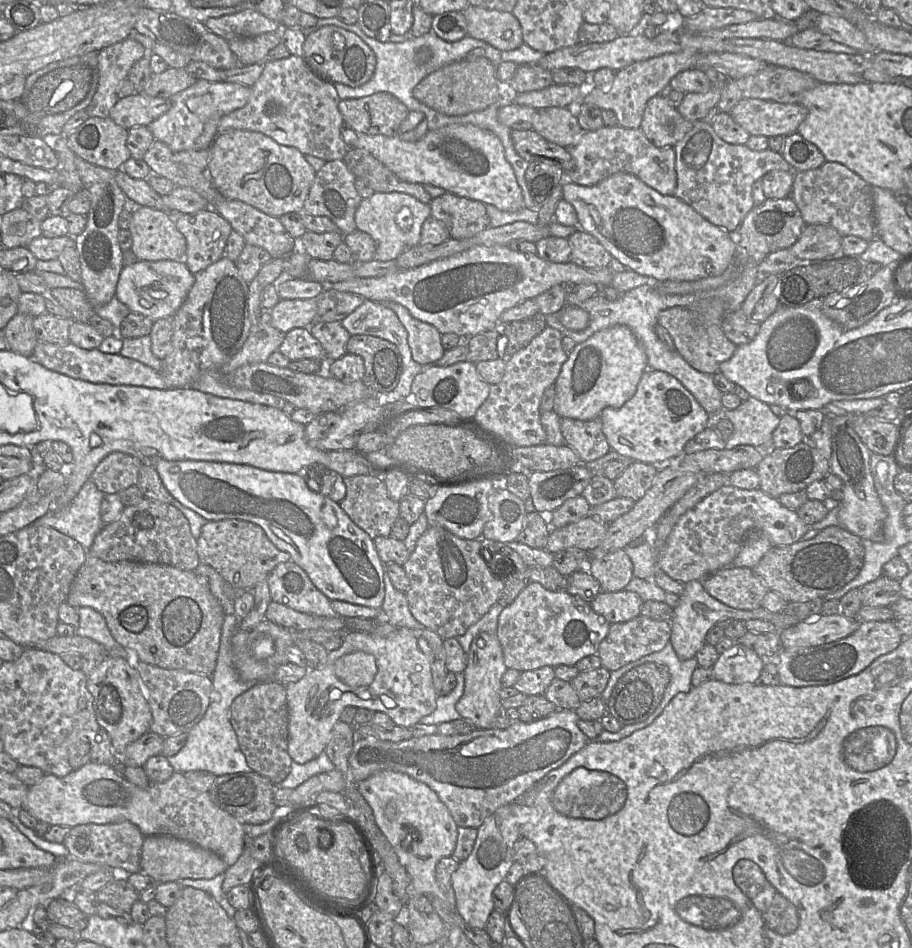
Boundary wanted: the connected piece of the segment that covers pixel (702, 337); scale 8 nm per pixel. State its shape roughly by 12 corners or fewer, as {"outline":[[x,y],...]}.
{"outline":[[695,310],[658,313],[676,351],[694,369],[719,371],[737,346]]}

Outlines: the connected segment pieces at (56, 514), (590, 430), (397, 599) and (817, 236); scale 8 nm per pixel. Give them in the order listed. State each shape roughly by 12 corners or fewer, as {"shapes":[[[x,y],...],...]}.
{"shapes":[[[88,480],[69,505],[32,524],[90,549],[104,527],[104,495]],[[600,417],[561,418],[566,444],[581,463],[611,450]],[[384,564],[383,618],[417,633],[426,627],[412,615],[406,594],[394,587]],[[805,225],[790,247],[800,262],[837,256],[842,236]]]}

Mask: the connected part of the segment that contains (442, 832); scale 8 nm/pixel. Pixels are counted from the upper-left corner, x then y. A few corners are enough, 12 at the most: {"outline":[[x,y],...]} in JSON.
{"outline":[[376,772],[357,788],[410,876],[433,894],[458,826],[426,784]]}

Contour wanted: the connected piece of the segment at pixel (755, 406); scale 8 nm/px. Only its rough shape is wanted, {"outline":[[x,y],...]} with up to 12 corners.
{"outline":[[750,397],[723,410],[733,424],[725,449],[771,446],[780,417]]}

